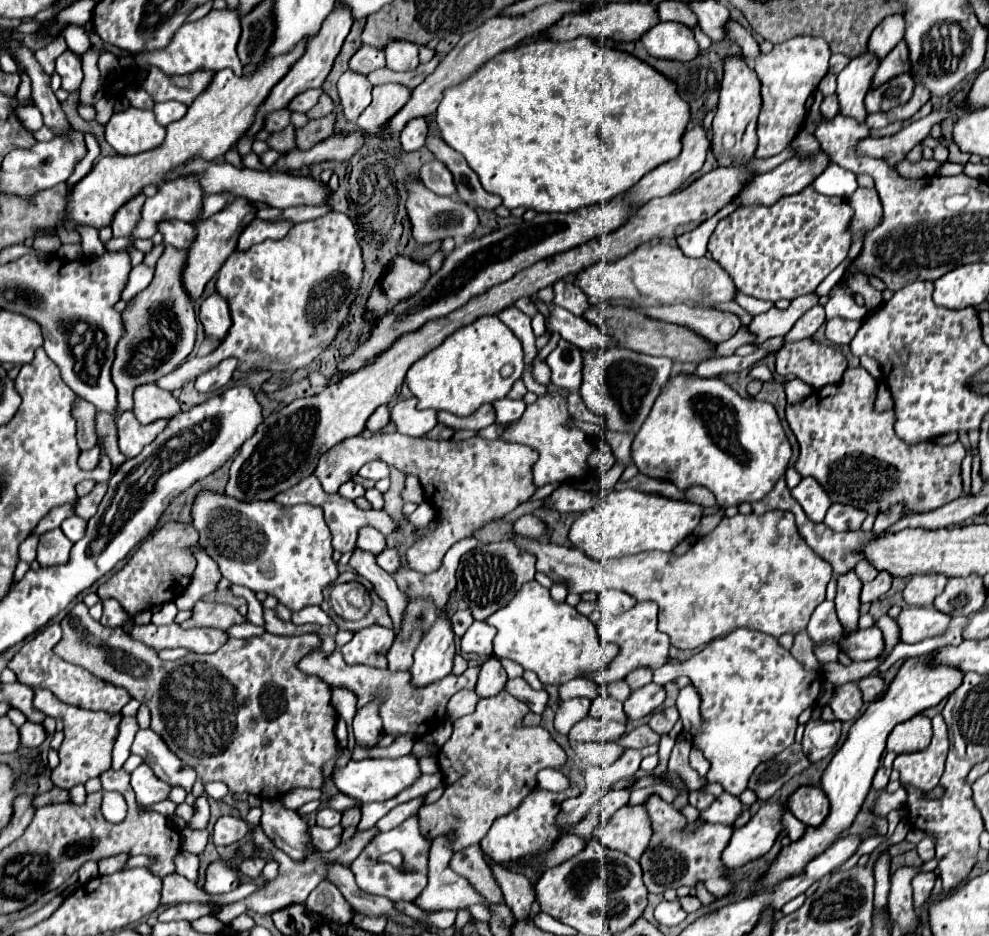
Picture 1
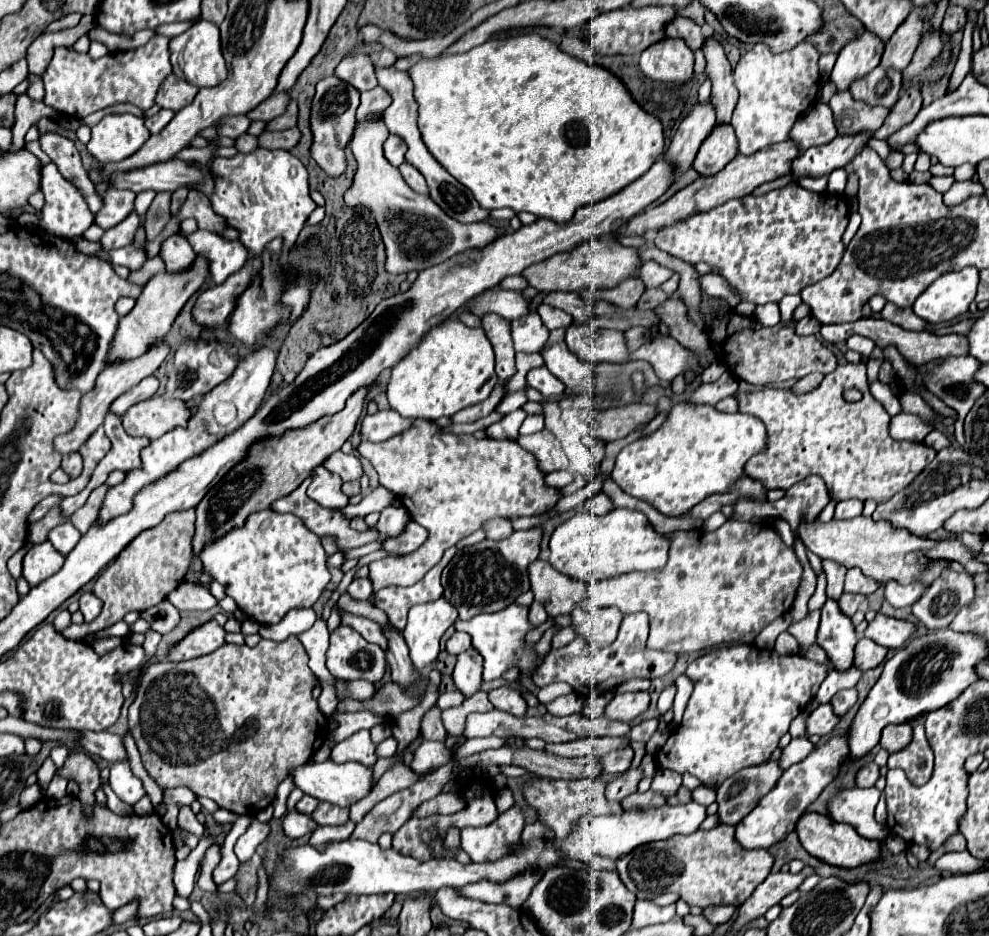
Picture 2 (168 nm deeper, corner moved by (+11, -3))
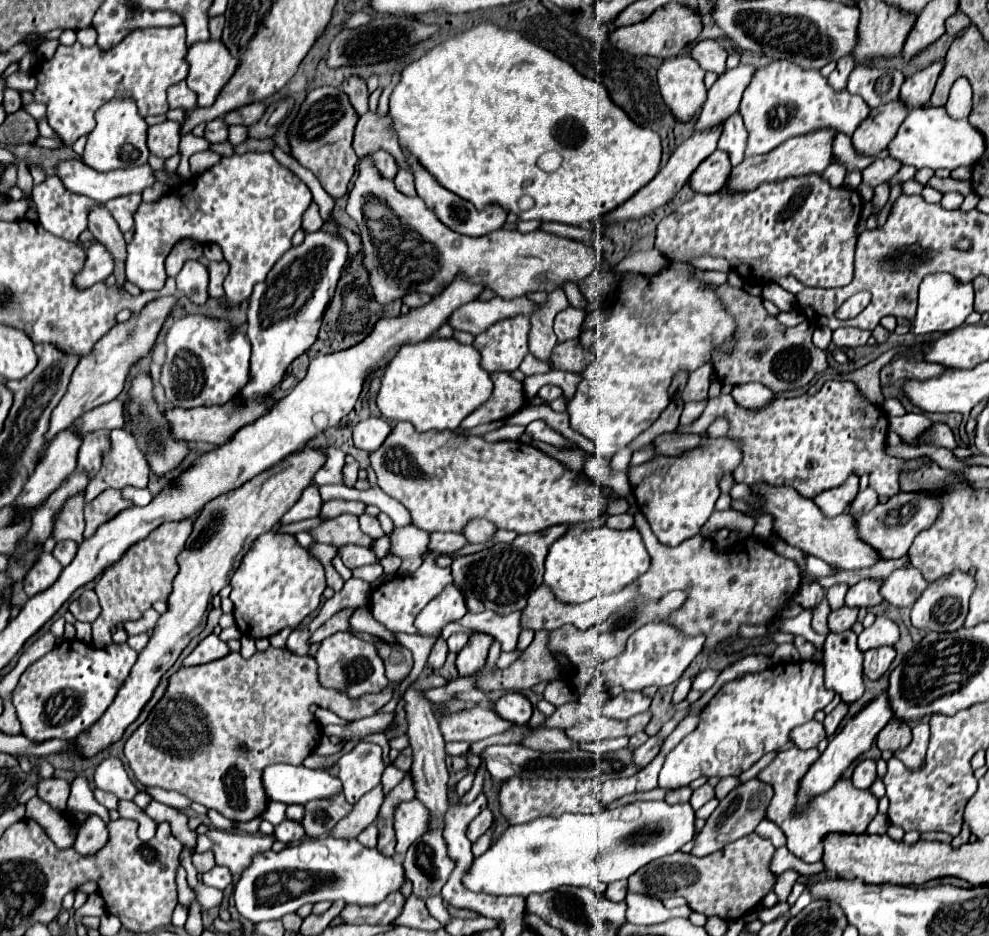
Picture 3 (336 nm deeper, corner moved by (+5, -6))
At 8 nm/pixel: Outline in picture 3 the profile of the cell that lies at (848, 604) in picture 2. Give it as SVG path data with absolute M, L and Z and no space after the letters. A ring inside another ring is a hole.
M843 606L829 614L827 626L829 626L829 632L845 632L855 624L855 620L857 620L857 610Z

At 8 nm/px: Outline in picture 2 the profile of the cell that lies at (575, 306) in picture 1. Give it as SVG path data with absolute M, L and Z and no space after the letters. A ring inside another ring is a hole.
M541 303L537 307L537 313L541 315L543 323L549 327L549 329L557 329L557 327L569 327L573 323L573 317L557 307L551 307L551 305L545 305Z

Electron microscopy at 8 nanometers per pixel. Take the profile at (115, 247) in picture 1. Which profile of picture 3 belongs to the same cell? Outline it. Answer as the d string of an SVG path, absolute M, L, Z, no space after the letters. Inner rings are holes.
M269 152L221 158L201 176L171 188L157 202L141 202L133 214L135 234L127 244L127 280L141 290L161 290L167 278L165 258L179 240L217 244L231 266L225 278L225 304L239 304L291 248L291 238L301 228L301 216L309 204L309 188Z

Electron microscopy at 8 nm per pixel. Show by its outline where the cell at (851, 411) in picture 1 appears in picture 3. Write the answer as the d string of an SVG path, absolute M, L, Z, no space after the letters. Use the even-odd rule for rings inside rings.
M829 380L815 396L775 398L759 412L743 410L729 394L721 394L707 402L703 414L693 424L683 426L683 434L703 434L717 418L729 422L725 436L741 444L743 458L735 468L733 478L747 486L791 486L801 496L815 498L825 490L837 488L851 472L855 472L857 476L867 474L869 486L879 496L895 496L899 492L899 472L921 464L921 458L903 462L885 454L887 416L877 406L869 404L855 384L847 380Z

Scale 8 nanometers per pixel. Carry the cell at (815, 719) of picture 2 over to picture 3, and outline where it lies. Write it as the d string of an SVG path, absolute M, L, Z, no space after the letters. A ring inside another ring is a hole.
M811 720L799 728L793 728L789 734L789 740L801 750L815 748L823 738L825 738L823 726L821 726L821 722L815 722L815 720Z

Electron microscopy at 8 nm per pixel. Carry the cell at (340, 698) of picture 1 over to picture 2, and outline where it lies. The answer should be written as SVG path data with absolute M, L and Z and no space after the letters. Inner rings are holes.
M331 759L323 763L313 763L313 765L303 765L293 769L291 773L295 777L295 785L303 789L307 795L317 797L319 801L329 801L331 805L339 807L351 807L359 799L367 797L369 791L373 789L373 767L361 765L361 763L335 763Z

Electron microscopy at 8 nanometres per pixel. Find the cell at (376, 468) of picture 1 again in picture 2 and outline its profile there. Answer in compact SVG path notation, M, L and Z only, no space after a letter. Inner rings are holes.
M335 451L327 461L325 467L337 475L341 475L343 481L355 481L363 477L363 465L359 461L359 457L355 457L353 453L345 455L343 451Z

